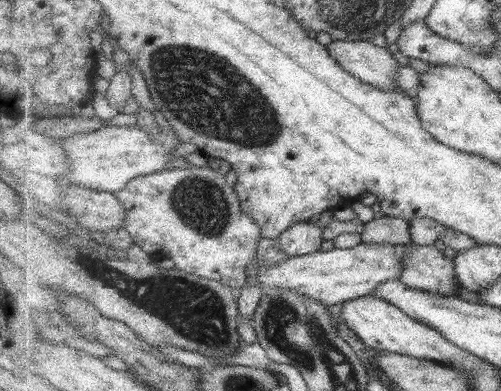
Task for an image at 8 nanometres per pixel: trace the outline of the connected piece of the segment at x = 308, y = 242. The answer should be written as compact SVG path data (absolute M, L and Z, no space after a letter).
M300 222L289 227L279 238L284 253L305 256L320 251L324 243L324 231L312 222Z

